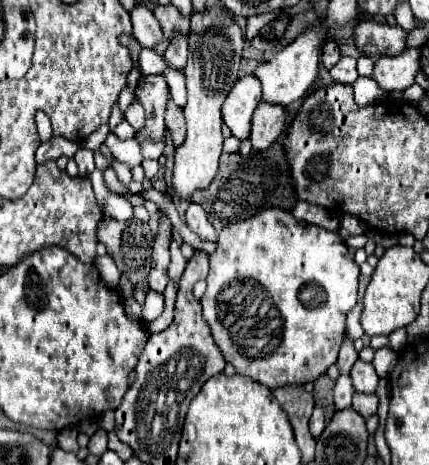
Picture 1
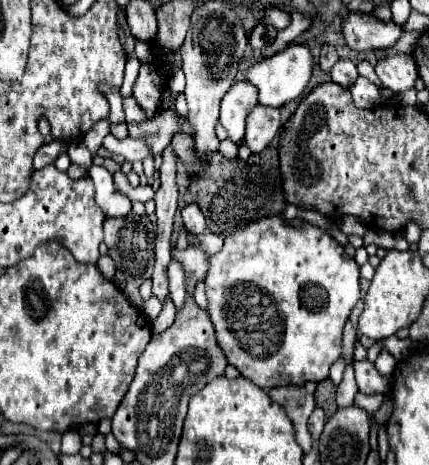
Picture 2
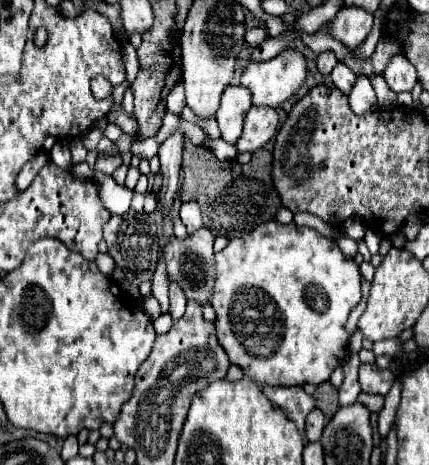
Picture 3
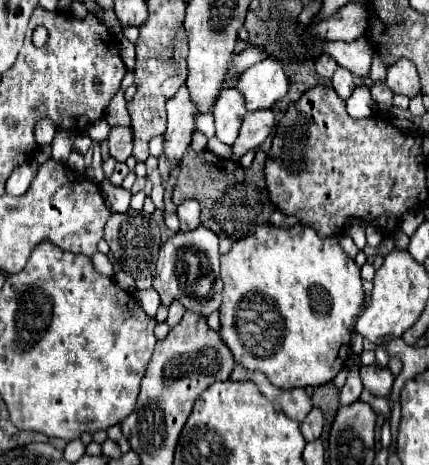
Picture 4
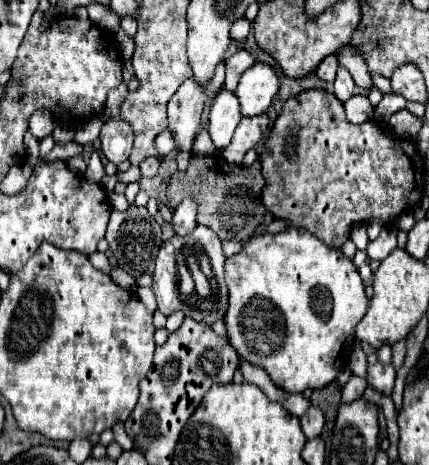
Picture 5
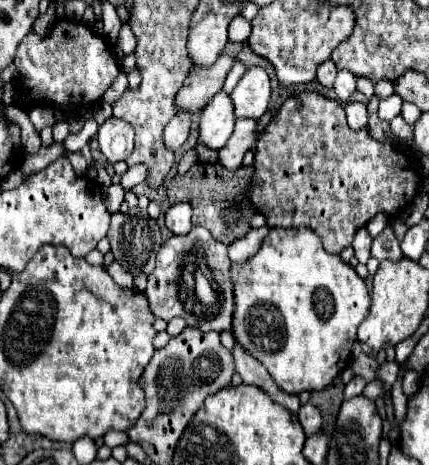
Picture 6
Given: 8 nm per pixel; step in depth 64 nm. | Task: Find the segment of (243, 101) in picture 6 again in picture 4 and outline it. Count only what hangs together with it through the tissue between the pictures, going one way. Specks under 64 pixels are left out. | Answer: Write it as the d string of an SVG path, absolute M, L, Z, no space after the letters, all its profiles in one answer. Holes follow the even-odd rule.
M262 60L250 66L238 80L236 88L244 96L246 110L266 110L272 108L274 102L288 94L288 78L284 72L286 62L278 60Z

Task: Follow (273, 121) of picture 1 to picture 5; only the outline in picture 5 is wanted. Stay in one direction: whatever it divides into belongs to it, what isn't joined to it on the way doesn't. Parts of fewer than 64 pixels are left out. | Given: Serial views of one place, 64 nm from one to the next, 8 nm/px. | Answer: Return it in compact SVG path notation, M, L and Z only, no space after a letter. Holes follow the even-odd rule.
M266 114L252 116L252 118L242 118L234 136L232 136L232 142L222 150L220 156L228 164L242 164L242 156L250 148L254 148L266 136L268 130L270 130L270 120L268 120Z

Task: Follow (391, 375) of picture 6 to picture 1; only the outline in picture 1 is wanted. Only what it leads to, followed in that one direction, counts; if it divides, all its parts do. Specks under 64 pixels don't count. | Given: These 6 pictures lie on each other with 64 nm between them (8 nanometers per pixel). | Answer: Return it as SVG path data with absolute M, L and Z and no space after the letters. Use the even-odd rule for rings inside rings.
M356 360L356 364L352 366L350 376L352 376L356 392L364 392L364 394L376 392L376 388L378 388L378 374L376 374L372 364Z

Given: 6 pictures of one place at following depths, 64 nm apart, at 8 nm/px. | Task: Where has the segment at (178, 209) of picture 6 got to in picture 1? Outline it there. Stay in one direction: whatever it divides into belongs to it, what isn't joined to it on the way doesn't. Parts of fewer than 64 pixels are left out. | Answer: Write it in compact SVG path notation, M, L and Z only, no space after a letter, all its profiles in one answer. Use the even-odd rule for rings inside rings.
M192 202L192 204L188 206L184 218L186 218L186 224L188 224L196 234L200 234L202 238L208 238L208 240L216 240L216 232L214 232L214 228L212 228L212 224L208 222L206 212L204 212L204 208L202 208L200 204L194 204L194 202Z

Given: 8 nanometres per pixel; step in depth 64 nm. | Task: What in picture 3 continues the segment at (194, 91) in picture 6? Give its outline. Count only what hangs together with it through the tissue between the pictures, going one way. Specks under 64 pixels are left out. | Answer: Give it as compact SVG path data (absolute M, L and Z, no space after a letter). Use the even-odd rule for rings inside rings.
M176 84L174 90L168 94L166 98L166 104L168 104L168 112L180 116L182 114L182 108L186 106L186 100L184 100L184 84ZM174 130L170 138L166 138L160 146L158 158L164 174L164 184L160 190L158 204L170 208L176 192L178 192L178 174L180 174L180 162L182 162L182 150L184 150L184 134L182 130Z

